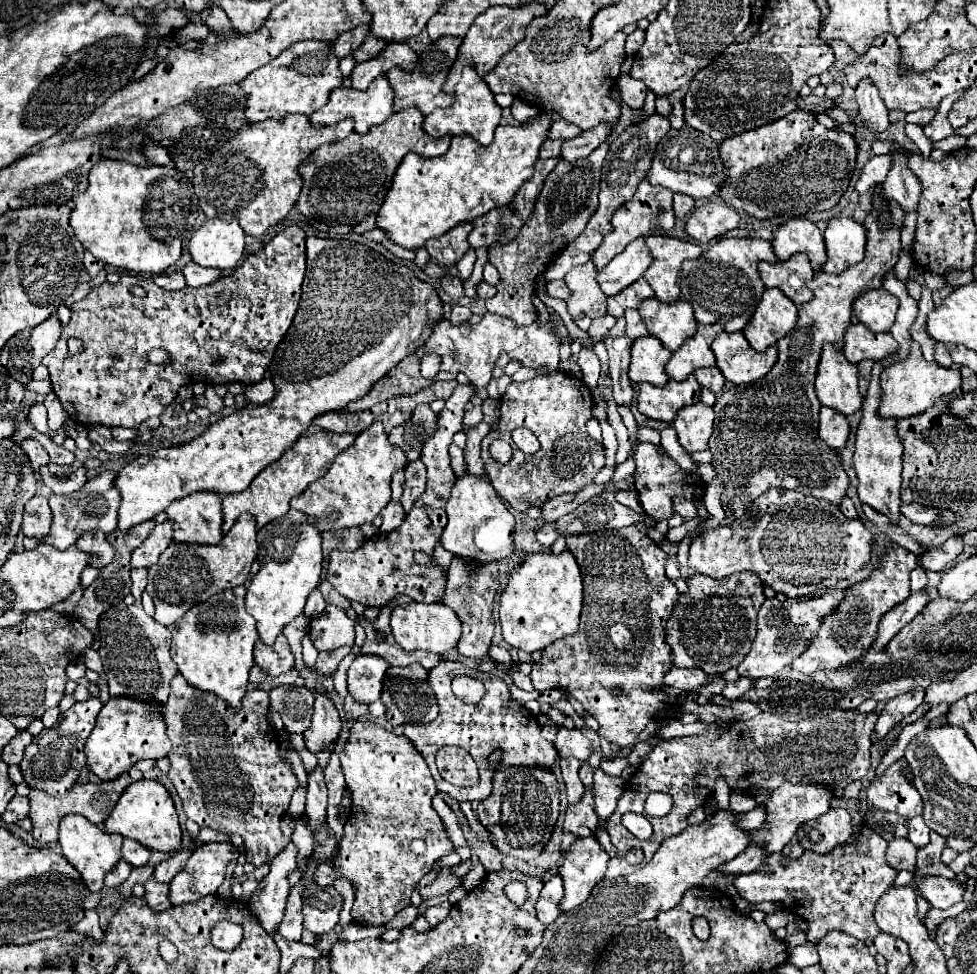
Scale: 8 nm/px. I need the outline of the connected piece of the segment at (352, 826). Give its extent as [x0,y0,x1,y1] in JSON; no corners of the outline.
[314,721,452,927]

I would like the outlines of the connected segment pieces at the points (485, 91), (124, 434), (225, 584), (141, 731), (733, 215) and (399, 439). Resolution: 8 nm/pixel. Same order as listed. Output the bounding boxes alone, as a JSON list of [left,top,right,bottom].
[[424,65,502,145],[114,427,138,441],[146,513,256,625],[84,697,172,779],[686,201,740,243],[390,403,438,461]]

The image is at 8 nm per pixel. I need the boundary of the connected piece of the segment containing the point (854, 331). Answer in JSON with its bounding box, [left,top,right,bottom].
[844,323,898,363]

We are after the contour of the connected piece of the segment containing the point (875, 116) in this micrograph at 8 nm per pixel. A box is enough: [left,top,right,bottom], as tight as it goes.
[856,79,888,133]

